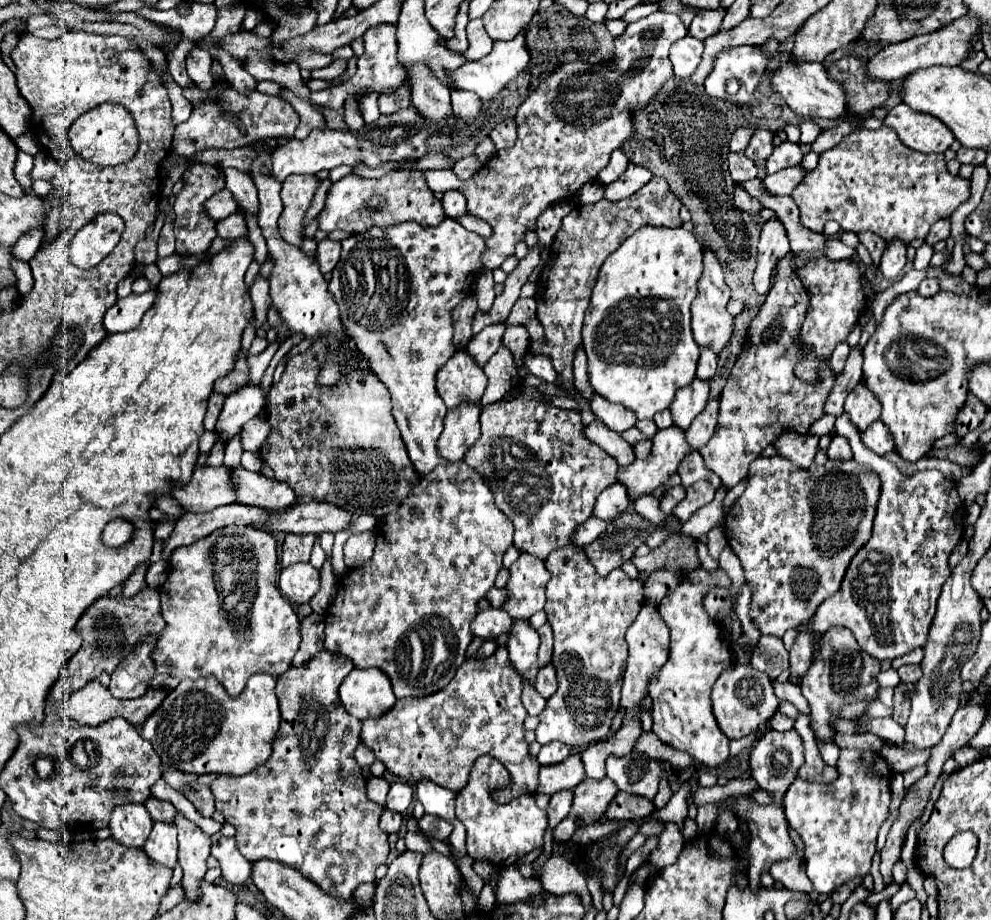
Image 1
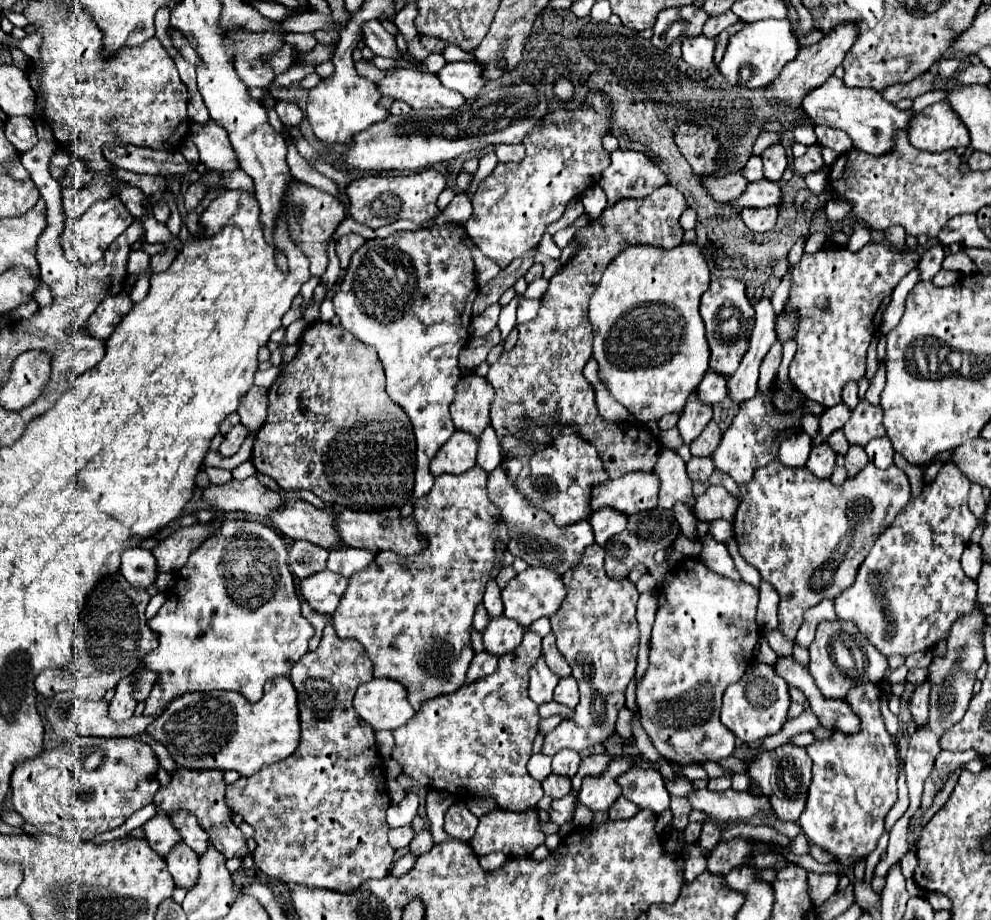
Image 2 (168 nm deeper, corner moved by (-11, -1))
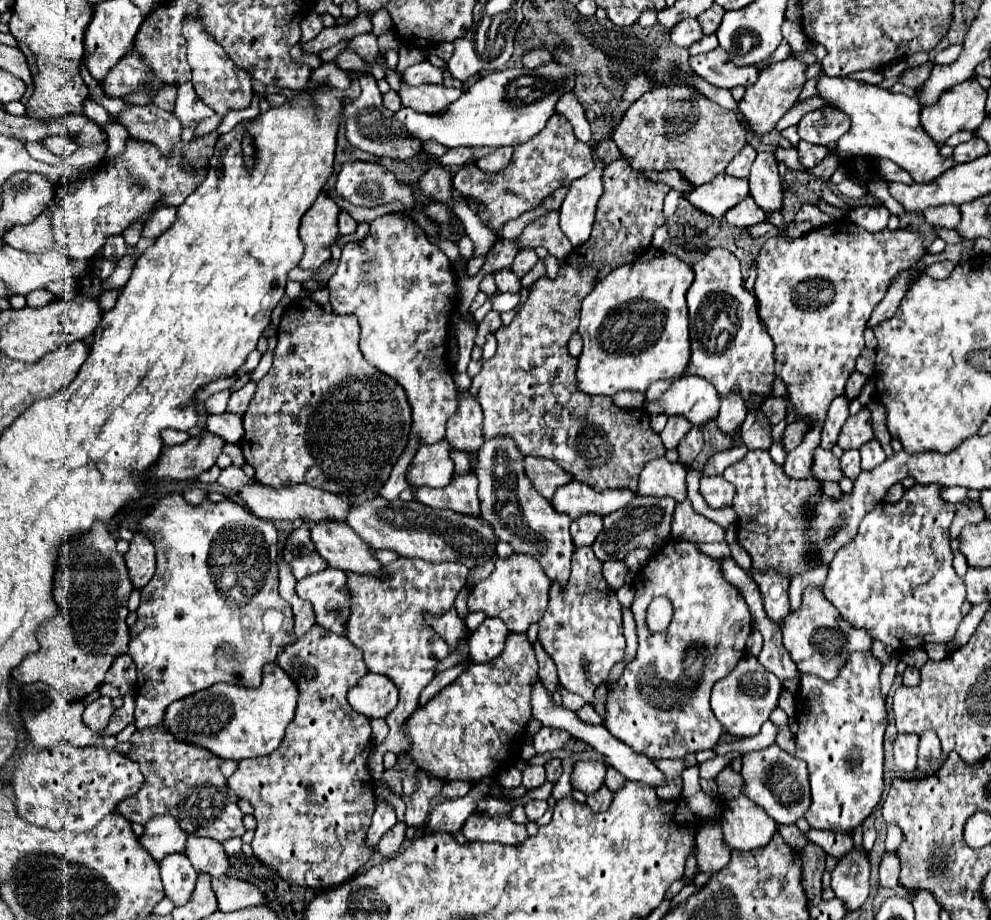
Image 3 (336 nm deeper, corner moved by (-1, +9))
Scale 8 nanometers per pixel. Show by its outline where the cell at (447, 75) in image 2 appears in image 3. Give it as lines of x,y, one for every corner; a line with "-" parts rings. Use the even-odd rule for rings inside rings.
422,61
418,65
404,69
402,79
404,79
404,83
408,83
412,87
418,87
418,85
424,85
424,83
440,85
442,83
442,71
436,69
434,65
430,65
428,61

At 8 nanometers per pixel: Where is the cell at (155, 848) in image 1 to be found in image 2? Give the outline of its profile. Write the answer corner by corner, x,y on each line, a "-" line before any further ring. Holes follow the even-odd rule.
184,841
176,843
164,859
166,859
168,871
174,877
178,887
190,889
196,883
196,877
198,877
198,855
192,849
188,849
188,845

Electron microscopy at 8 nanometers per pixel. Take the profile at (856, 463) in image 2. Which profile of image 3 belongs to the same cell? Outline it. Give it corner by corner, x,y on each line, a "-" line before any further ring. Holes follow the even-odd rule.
844,451
842,459
840,459
840,465
842,465
844,475
854,481
860,473
860,453
858,451

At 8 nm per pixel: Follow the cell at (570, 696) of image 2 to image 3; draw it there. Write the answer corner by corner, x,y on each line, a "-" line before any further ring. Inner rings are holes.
558,687
558,691
562,693
562,705
570,711
578,711
586,705
586,701
580,697
580,695
574,695
574,693
568,693
564,687

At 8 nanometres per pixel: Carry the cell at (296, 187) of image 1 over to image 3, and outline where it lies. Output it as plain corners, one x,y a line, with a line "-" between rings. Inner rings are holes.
324,193
308,209
300,223
300,239
304,241
304,257
298,267
316,271
330,259
330,247
338,239
340,207

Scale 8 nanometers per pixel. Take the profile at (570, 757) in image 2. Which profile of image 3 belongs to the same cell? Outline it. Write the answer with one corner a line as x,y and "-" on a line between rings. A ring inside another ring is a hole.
548,759
546,761
546,781
550,783
556,783
562,775
562,767
560,767
560,759

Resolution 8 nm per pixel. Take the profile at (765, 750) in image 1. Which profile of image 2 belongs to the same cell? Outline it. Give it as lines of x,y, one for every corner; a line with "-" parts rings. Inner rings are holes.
784,743
770,751
760,751
756,759
748,767
752,781
756,787
750,787
752,793
768,793
772,797
772,807
780,813
782,821
798,821
804,811
804,797
808,793
808,785
812,779
812,759
806,753
806,747
798,747
794,743

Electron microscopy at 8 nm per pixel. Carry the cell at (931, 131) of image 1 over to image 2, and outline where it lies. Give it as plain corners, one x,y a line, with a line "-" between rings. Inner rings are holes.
944,101
934,103
912,117
908,125
908,139
916,149
930,153
968,147
970,143
966,125

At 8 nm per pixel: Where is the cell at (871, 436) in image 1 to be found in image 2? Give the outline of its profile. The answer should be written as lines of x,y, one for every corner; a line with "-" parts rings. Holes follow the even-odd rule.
876,437
866,445
866,453
870,463
874,463
878,469
888,469
892,465
894,447
888,437

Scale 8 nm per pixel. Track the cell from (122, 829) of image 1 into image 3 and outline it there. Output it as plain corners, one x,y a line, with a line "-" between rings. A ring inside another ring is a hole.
160,815
144,825
144,835
140,837
140,843
154,861
162,861
172,853
186,855
186,839
188,833
178,825
176,819

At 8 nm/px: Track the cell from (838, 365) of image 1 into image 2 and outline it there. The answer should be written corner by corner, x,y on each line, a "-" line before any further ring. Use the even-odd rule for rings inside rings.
848,381
848,383
844,385
842,401
844,401
850,409
854,409
854,405
858,403
858,387
856,387
856,381

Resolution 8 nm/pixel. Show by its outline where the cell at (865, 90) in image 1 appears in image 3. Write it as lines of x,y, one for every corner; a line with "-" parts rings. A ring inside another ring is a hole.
928,61
928,63
924,63
924,65
920,65
920,67
914,67
914,69
910,69
910,71
906,71
904,75
902,75
902,83
906,85
906,87
912,87
912,89
918,89
928,77
930,77
930,71
932,71
932,67
934,67
934,63
932,61

